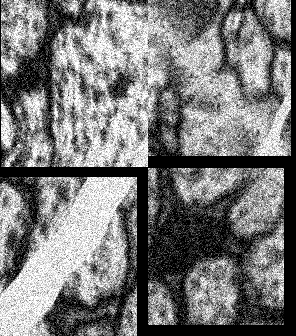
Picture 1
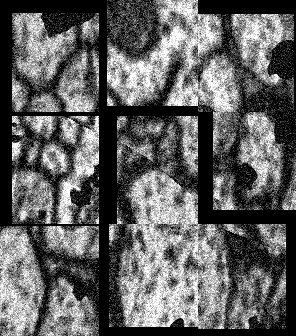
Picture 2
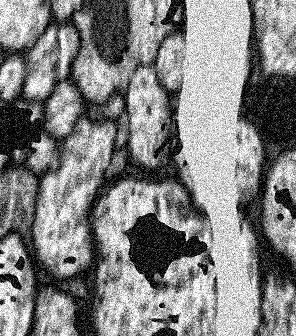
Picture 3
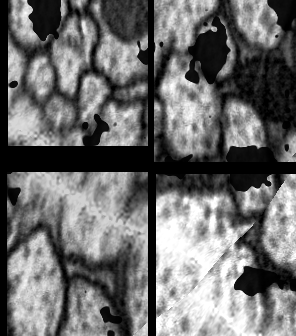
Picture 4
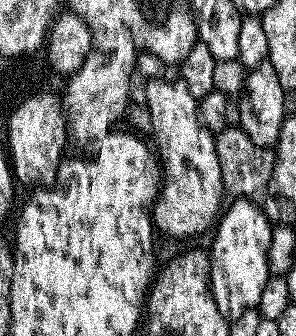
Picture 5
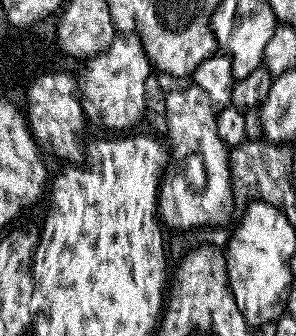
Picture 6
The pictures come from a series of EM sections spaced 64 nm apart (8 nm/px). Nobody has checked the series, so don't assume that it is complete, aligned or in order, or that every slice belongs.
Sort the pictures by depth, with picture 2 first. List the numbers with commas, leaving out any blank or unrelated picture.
2, 6, 4, 1, 3, 5

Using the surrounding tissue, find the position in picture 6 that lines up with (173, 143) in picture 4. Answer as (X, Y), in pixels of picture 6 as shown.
(136, 114)

